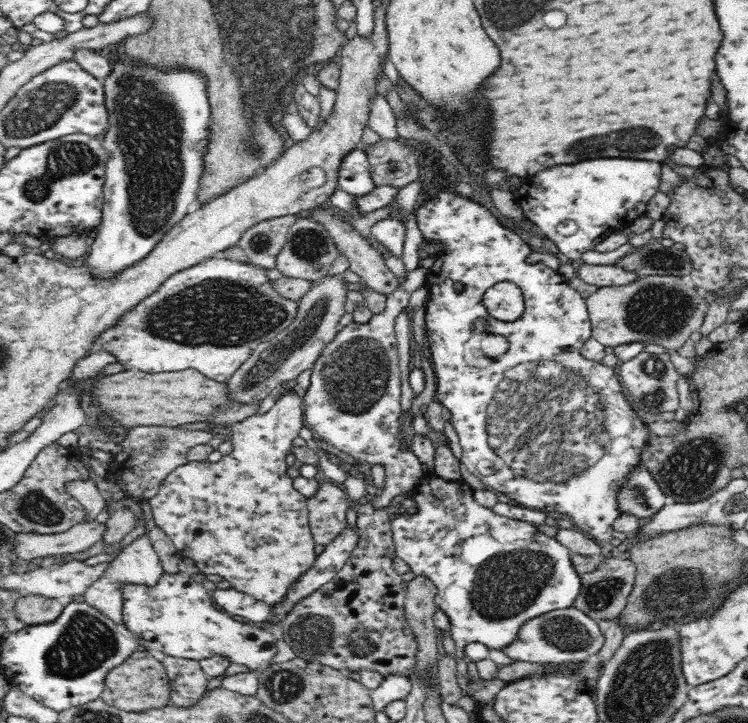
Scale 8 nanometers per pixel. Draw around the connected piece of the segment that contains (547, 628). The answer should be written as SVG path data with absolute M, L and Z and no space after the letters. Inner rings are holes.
M577 608L554 609L548 613L529 618L518 629L516 640L500 650L510 660L538 664L560 664L560 662L585 662L594 659L602 648L604 637L597 621Z

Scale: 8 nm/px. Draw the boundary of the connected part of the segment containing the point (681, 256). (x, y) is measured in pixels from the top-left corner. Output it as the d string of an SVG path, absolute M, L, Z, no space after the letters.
M652 240L634 249L635 252L618 258L611 265L637 276L655 274L686 276L691 271L692 265L686 252L676 248L664 248L660 240Z

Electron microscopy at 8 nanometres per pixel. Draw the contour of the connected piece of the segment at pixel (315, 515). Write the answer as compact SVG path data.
M319 482L315 493L307 497L310 532L316 546L328 546L346 529L348 497L334 482Z

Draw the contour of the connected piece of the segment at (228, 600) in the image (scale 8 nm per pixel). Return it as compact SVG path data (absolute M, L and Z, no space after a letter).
M234 588L216 589L211 596L216 606L232 618L238 616L248 622L267 622L271 613L270 605Z

